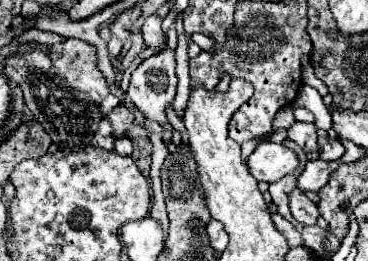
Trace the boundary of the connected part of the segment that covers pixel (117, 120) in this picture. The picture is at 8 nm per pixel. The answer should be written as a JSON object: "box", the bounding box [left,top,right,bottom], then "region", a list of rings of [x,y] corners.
{"box":[110,105,134,139],"region":[[[118,105],[110,115],[110,125],[112,125],[112,131],[114,131],[114,139],[122,139],[128,131],[128,127],[134,123],[134,115],[124,107],[124,105]]]}

